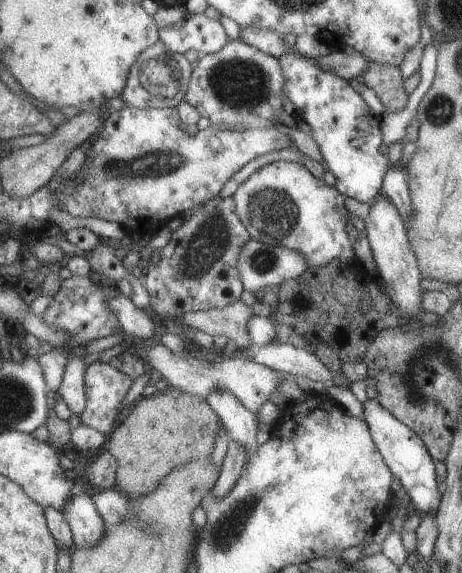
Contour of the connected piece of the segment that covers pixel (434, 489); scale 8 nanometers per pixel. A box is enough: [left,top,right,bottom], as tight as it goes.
[363,399,443,517]

